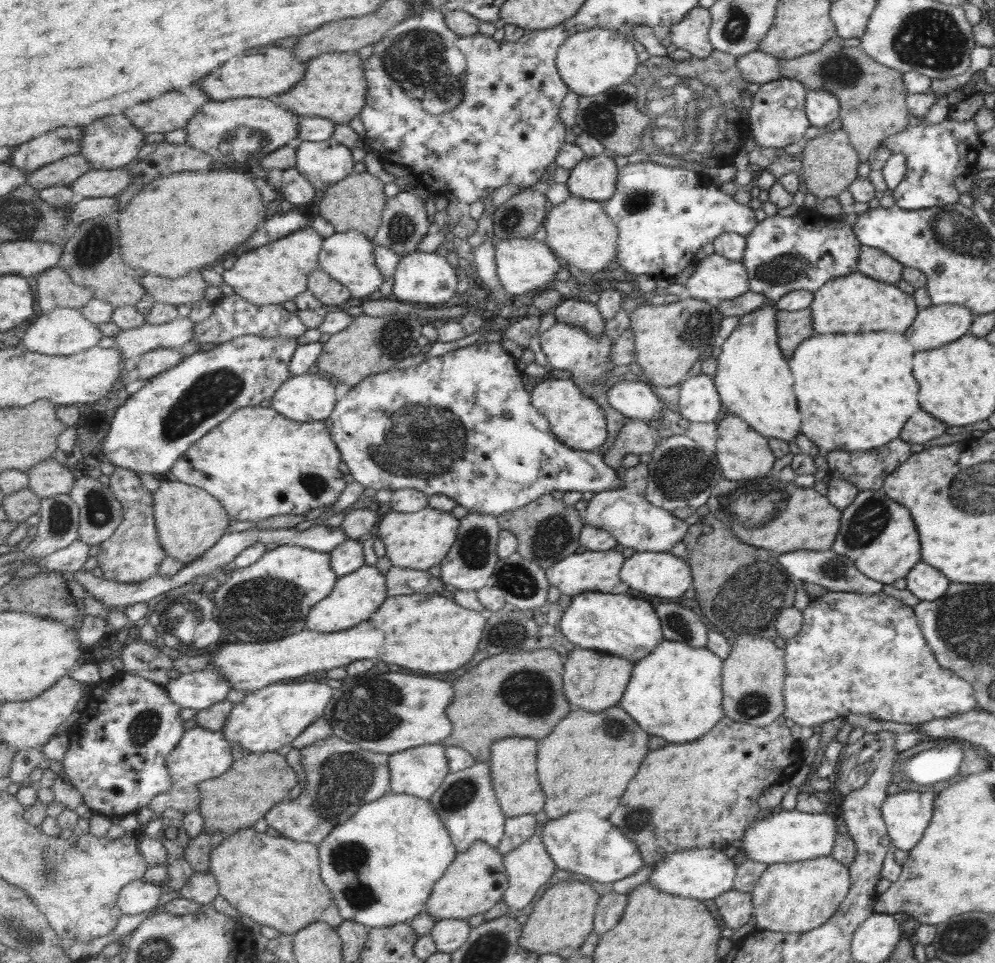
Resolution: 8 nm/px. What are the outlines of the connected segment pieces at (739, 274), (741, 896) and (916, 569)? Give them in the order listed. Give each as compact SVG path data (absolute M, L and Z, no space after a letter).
M713 253L696 267L685 285L687 296L714 303L733 300L750 290L750 275L741 262Z
M734 888L727 893L722 893L712 902L721 922L734 931L746 924L753 912L751 893Z
M920 561L905 576L906 588L921 601L933 601L944 596L948 588L948 578L936 568Z

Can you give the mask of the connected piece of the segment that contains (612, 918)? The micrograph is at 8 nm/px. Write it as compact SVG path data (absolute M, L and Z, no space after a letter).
M608 893L605 894L599 902L599 909L595 918L596 930L600 934L606 934L610 930L614 930L622 916L626 914L626 908L629 905L628 893Z

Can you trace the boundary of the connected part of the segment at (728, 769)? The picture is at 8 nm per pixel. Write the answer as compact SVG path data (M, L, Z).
M724 716L711 732L698 741L682 746L668 742L666 748L652 752L636 780L632 780L624 802L612 814L612 822L616 822L616 826L620 826L638 844L648 865L656 865L675 852L697 848L721 850L732 841L741 840L748 824L758 812L762 812L756 800L762 796L763 790L788 782L801 764L801 744L790 734L784 717L780 716L768 726L752 726Z

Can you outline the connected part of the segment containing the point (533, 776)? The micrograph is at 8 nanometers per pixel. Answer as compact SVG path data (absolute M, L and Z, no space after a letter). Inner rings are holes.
M509 737L494 744L490 761L495 789L508 818L536 815L546 808L546 792L538 774L538 740L536 738Z

